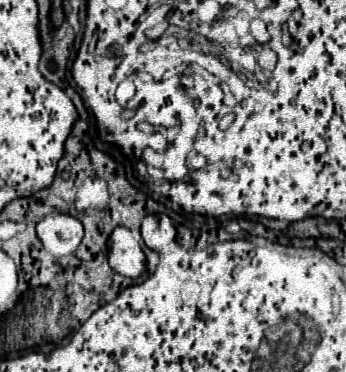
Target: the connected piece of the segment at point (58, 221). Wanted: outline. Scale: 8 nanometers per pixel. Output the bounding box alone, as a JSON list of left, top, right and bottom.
[37,213,83,257]

